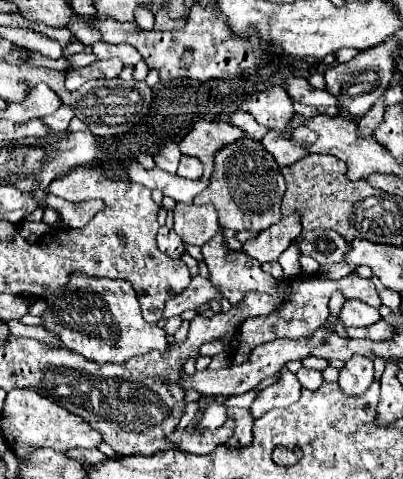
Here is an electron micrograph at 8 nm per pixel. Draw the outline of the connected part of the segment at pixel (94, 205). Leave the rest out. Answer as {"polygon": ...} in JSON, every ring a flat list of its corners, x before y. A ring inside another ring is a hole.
{"polygon":[[47,192,45,200,41,200,39,206,41,208,55,208,63,216,63,224,67,228,81,228,93,218,93,214,103,210,105,204,101,200,89,200,89,202,73,204,73,202,67,202,67,200,57,198,51,192]]}

